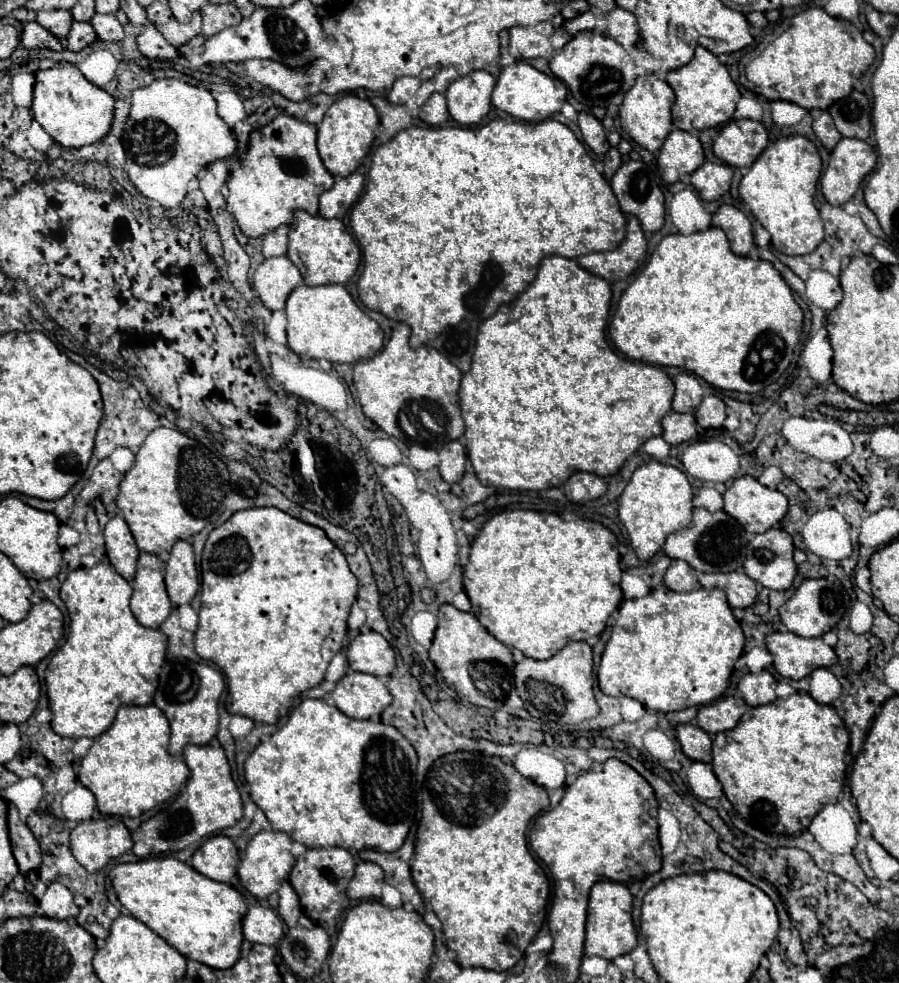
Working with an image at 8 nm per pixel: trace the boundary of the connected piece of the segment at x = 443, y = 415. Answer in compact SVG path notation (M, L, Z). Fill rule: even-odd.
M398 322L386 346L372 358L358 360L354 366L354 384L368 418L382 426L396 440L412 446L420 444L440 450L448 440L464 434L464 420L456 402L460 388L460 370L438 350L430 346L410 348L410 326Z

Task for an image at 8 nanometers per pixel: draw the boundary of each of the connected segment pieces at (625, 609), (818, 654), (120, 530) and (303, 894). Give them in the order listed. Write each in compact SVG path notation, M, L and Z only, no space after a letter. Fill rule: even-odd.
M660 586L660 588L654 588L650 590L646 596L640 596L640 598L626 598L622 600L622 604L618 606L618 614L616 614L616 620L614 620L614 626L610 630L610 638L604 646L604 652L602 652L602 658L600 658L600 666L598 666L598 686L604 694L608 696L630 696L634 700L638 700L640 704L648 706L650 710L656 710L656 712L676 712L676 710L684 710L688 706L694 706L694 704L704 704L704 702L710 702L714 700L716 696L722 694L722 690L726 688L726 682L728 682L728 676L730 676L730 670L734 666L734 662L738 660L740 652L742 652L742 646L744 646L744 634L742 634L742 628L740 624L734 620L732 616L732 610L726 602L726 596L724 592L720 592L718 588L692 588L690 592L672 592L668 590L666 586Z
M786 630L770 632L766 636L766 648L774 658L774 668L790 680L800 680L818 666L834 664L836 658L834 648L820 636L802 638Z
M114 516L104 526L104 538L106 538L106 552L108 562L114 566L114 570L126 580L132 582L136 574L136 558L140 548L136 546L126 522L122 516Z
M310 848L302 856L298 856L292 864L288 882L296 890L300 898L300 906L304 914L308 914L316 924L320 924L326 932L330 932L342 910L346 908L346 888L354 876L354 858L344 848Z

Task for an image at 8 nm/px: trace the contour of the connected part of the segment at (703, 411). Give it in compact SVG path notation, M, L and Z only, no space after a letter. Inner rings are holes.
M704 396L694 412L696 422L704 429L719 429L726 418L726 404L716 396Z

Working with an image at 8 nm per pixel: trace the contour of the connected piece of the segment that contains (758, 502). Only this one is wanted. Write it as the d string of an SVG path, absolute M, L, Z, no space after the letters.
M748 474L736 478L722 498L724 512L736 518L750 534L776 526L788 510L786 496L782 492L764 488Z

